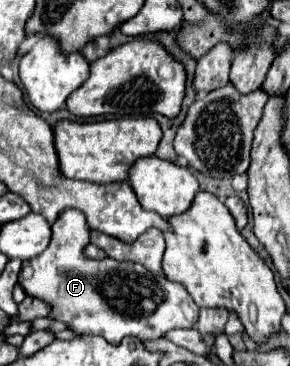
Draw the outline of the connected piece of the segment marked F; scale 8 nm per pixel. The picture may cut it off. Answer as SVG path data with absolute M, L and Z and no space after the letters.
M61 212L51 228L51 244L37 258L27 260L19 274L23 292L49 304L51 320L61 320L75 334L101 334L111 344L119 344L125 336L155 340L163 338L173 328L193 328L197 324L199 306L183 284L155 276L135 262L87 258L83 250L89 244L91 230L83 212Z

